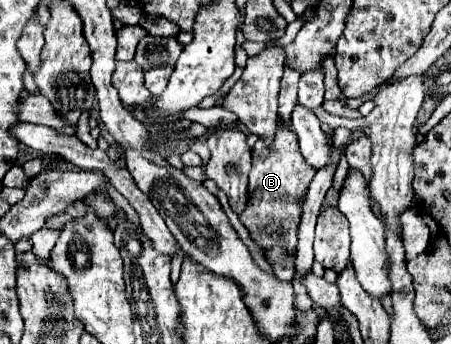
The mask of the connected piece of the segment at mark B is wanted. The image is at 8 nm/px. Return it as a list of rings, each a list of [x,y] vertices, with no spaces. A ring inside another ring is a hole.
[[[283,123],[277,127],[271,149],[267,149],[263,141],[257,141],[253,149],[253,169],[249,173],[249,203],[239,217],[257,245],[269,249],[277,245],[277,241],[281,241],[285,249],[295,251],[297,225],[301,219],[301,201],[307,193],[307,185],[311,183],[313,175],[313,167],[309,167],[299,153],[297,137]]]

